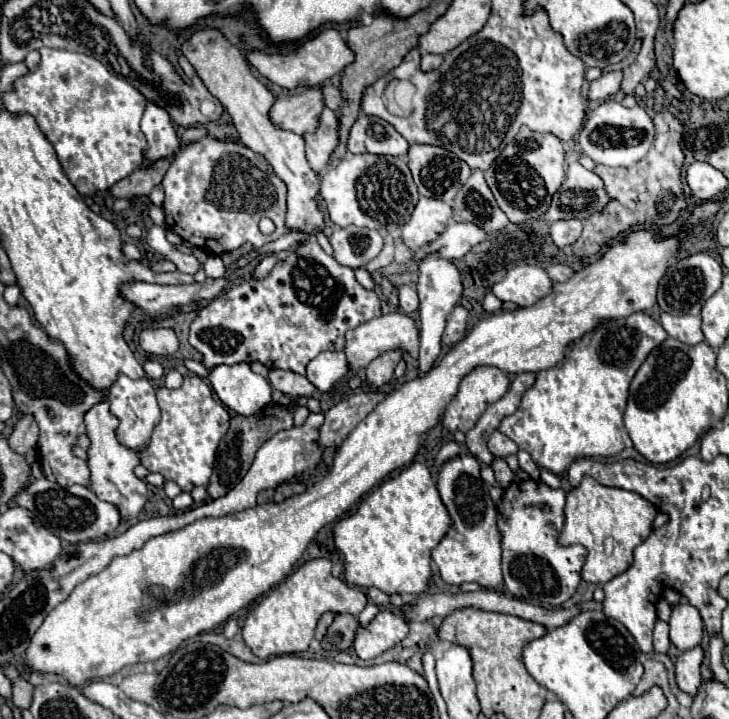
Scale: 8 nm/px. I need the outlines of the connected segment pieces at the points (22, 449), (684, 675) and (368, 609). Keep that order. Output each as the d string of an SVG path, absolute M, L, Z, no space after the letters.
M30 415L20 417L14 425L14 431L8 439L8 445L12 451L20 453L28 465L34 465L36 461L36 441L38 441L38 425Z
M698 645L690 651L684 651L676 661L676 681L678 687L690 695L696 695L702 679L700 679L700 665L704 661L704 649Z
M369 601L362 613L358 616L359 624L365 627L378 613L379 608L372 601Z

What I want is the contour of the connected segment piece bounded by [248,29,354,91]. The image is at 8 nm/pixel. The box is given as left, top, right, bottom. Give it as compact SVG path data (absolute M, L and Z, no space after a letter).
M326 29L320 35L312 37L304 45L300 45L296 51L280 53L280 55L264 55L260 51L248 53L248 61L274 85L280 85L284 89L302 89L302 87L316 87L324 81L332 79L334 75L340 75L348 63L354 61L354 51L346 45L346 41L340 37L336 29Z

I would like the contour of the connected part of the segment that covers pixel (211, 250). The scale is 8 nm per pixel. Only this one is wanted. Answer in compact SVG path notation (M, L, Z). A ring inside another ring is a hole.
M210 137L200 139L174 157L162 187L166 195L162 203L166 227L208 255L234 251L244 243L262 247L288 233L284 225L286 185L270 171L270 163L262 159L262 155L254 155L254 151L242 147L242 143L226 143ZM262 217L272 219L276 225L276 231L268 237L258 231Z

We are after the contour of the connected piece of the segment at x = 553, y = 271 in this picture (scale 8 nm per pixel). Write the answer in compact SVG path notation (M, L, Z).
M552 265L552 267L548 267L546 271L548 271L548 275L550 275L552 281L568 281L568 279L576 273L576 271L574 271L572 267L568 267L568 265Z

